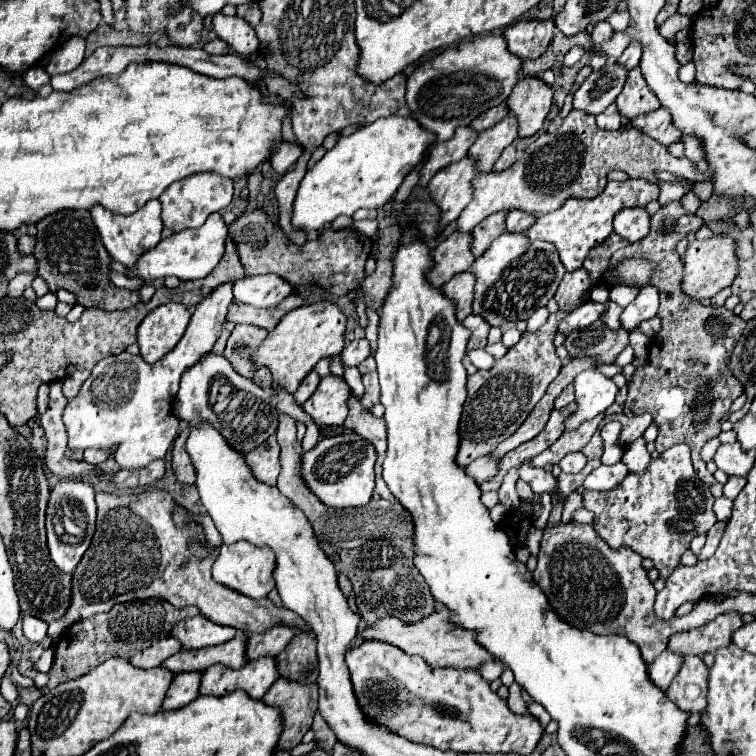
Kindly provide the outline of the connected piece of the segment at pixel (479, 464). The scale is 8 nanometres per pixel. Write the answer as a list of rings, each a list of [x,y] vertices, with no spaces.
[[[485,456],[485,458],[477,458],[473,464],[469,464],[465,468],[465,472],[469,476],[473,476],[477,480],[477,484],[485,482],[485,480],[491,480],[491,476],[497,474],[497,468],[501,466],[501,460],[493,460],[493,456]]]

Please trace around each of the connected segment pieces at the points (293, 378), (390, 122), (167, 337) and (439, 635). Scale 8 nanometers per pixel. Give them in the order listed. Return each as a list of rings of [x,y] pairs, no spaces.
[[[317,302],[311,306],[295,308],[293,312],[285,314],[277,328],[273,328],[267,338],[261,342],[257,352],[253,352],[251,360],[255,368],[269,368],[273,376],[271,390],[279,394],[281,390],[293,394],[301,380],[315,368],[315,364],[325,356],[337,356],[343,350],[345,338],[345,316],[339,306],[331,302]]]
[[[391,116],[375,120],[369,126],[355,130],[351,136],[341,136],[337,144],[305,174],[293,204],[293,228],[311,232],[321,230],[337,216],[353,216],[359,208],[381,208],[401,186],[403,178],[425,158],[425,150],[433,144],[433,132],[425,132],[411,116]]]
[[[169,302],[149,312],[137,330],[141,358],[147,364],[159,362],[167,352],[177,346],[177,342],[185,334],[189,318],[191,312],[177,302]]]
[[[441,608],[441,612],[435,610],[433,614],[425,616],[425,620],[417,620],[413,624],[405,624],[405,622],[397,620],[395,616],[385,616],[385,618],[377,620],[377,624],[371,624],[363,632],[359,632],[349,648],[355,648],[357,644],[367,642],[367,640],[381,640],[381,642],[401,648],[403,652],[407,652],[411,656],[421,656],[431,668],[445,668],[445,666],[479,668],[483,662],[493,660],[493,656],[475,642],[473,632],[455,628],[453,624],[449,624],[447,616],[449,616],[447,608]]]

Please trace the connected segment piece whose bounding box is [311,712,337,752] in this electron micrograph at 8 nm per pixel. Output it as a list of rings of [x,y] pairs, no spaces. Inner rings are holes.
[[[317,712],[317,716],[313,716],[313,724],[311,724],[311,730],[315,732],[315,742],[317,742],[317,748],[319,750],[325,750],[329,752],[333,748],[333,744],[337,742],[337,736],[333,734],[333,730],[325,724],[323,716]]]

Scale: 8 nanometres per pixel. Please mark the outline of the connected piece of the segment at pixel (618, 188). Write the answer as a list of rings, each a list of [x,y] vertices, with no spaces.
[[[625,180],[625,182],[607,182],[607,188],[591,200],[567,200],[563,208],[539,216],[535,224],[527,230],[529,240],[553,242],[559,252],[563,266],[573,272],[583,266],[591,248],[601,244],[613,230],[613,216],[627,206],[645,206],[651,200],[657,200],[659,188],[647,180]]]

